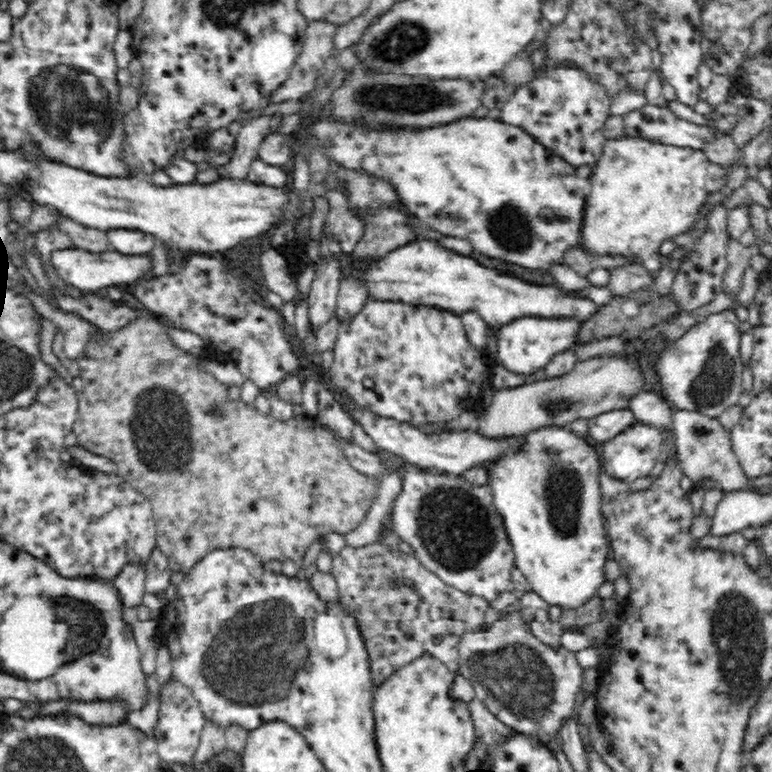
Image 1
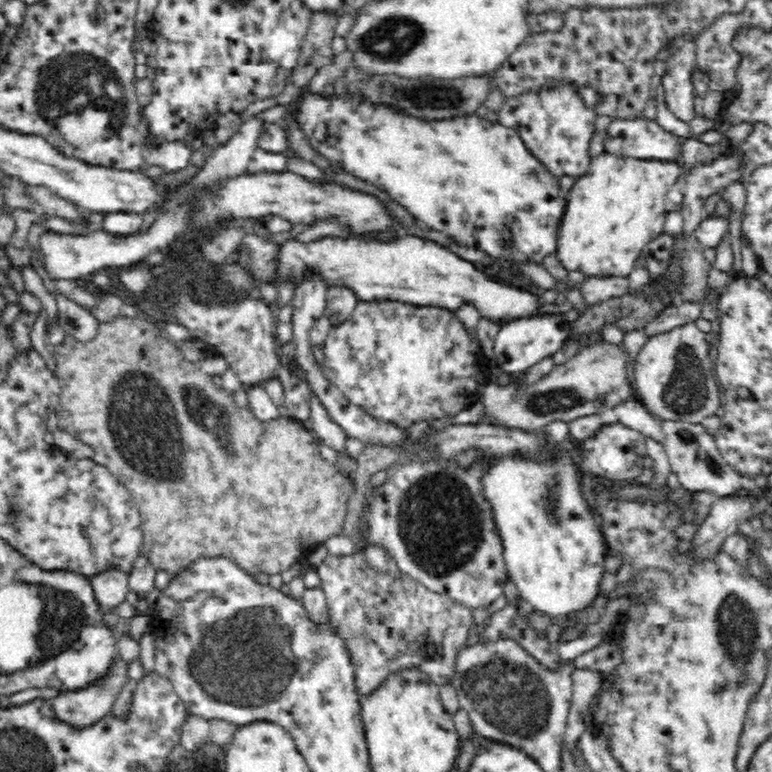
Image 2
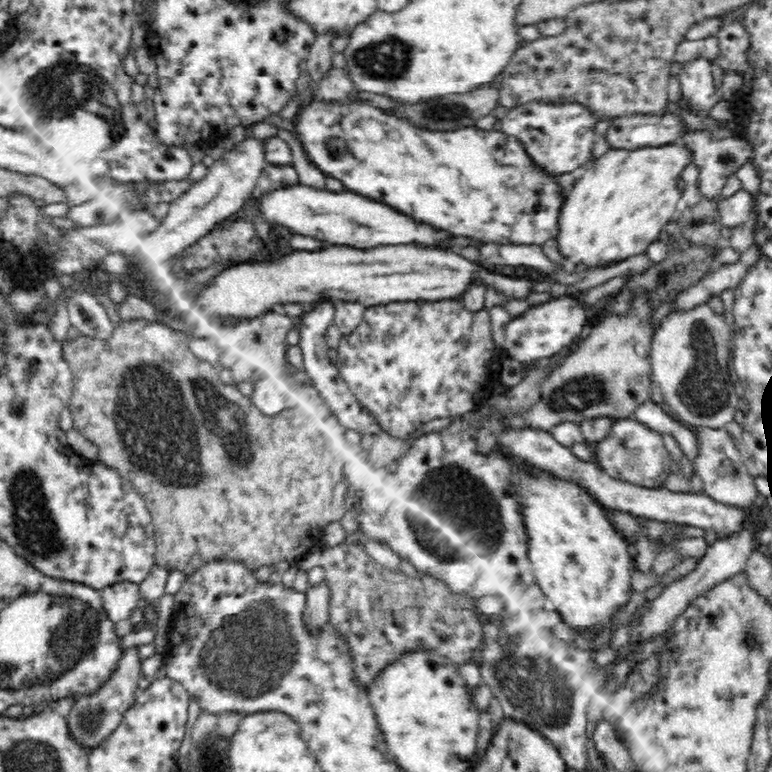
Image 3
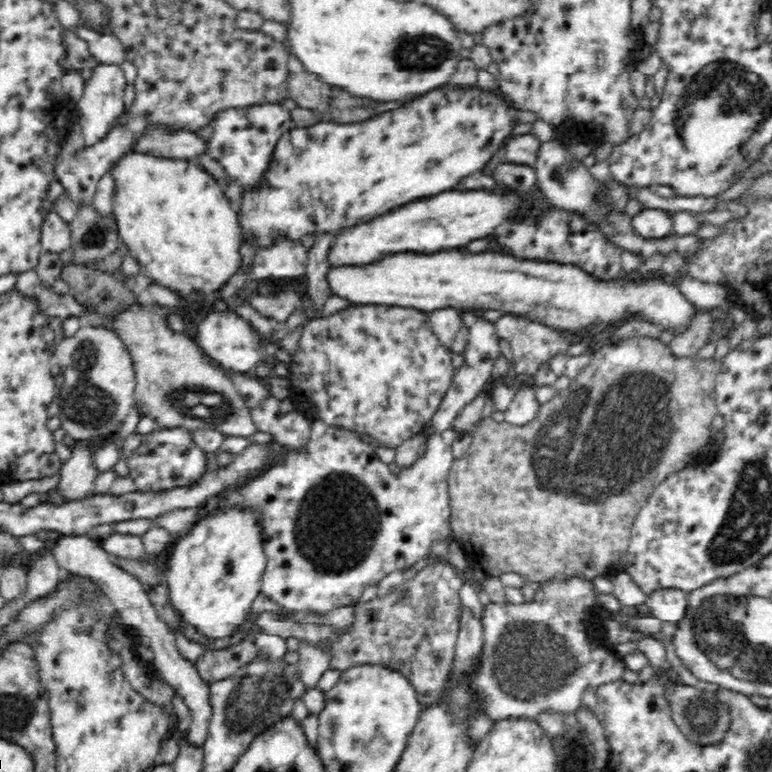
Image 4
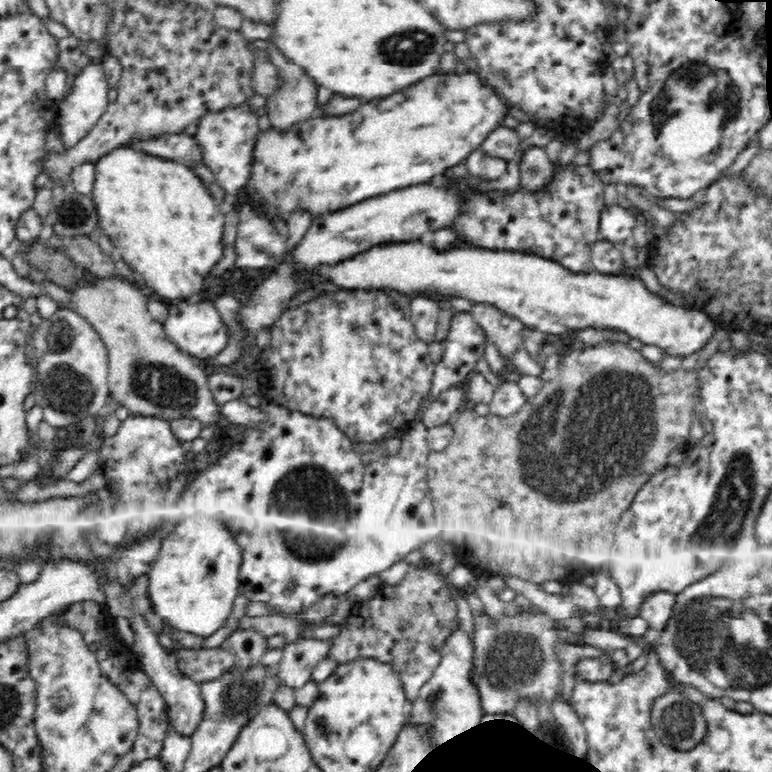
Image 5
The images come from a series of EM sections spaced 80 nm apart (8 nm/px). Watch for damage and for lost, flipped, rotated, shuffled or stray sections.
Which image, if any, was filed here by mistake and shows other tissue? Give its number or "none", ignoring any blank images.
none

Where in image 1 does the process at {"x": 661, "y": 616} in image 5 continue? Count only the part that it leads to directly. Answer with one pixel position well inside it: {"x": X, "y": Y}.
{"x": 129, "y": 581}

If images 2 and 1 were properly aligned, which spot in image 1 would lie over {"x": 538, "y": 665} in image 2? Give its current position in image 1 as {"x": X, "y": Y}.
{"x": 548, "y": 656}

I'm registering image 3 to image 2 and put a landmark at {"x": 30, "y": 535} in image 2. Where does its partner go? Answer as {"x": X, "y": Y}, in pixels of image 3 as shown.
{"x": 43, "y": 547}

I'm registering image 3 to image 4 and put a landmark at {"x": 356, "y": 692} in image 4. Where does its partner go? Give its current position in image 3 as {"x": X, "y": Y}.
{"x": 435, "y": 680}

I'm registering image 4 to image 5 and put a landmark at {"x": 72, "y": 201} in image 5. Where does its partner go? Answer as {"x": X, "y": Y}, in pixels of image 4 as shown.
{"x": 95, "y": 211}

